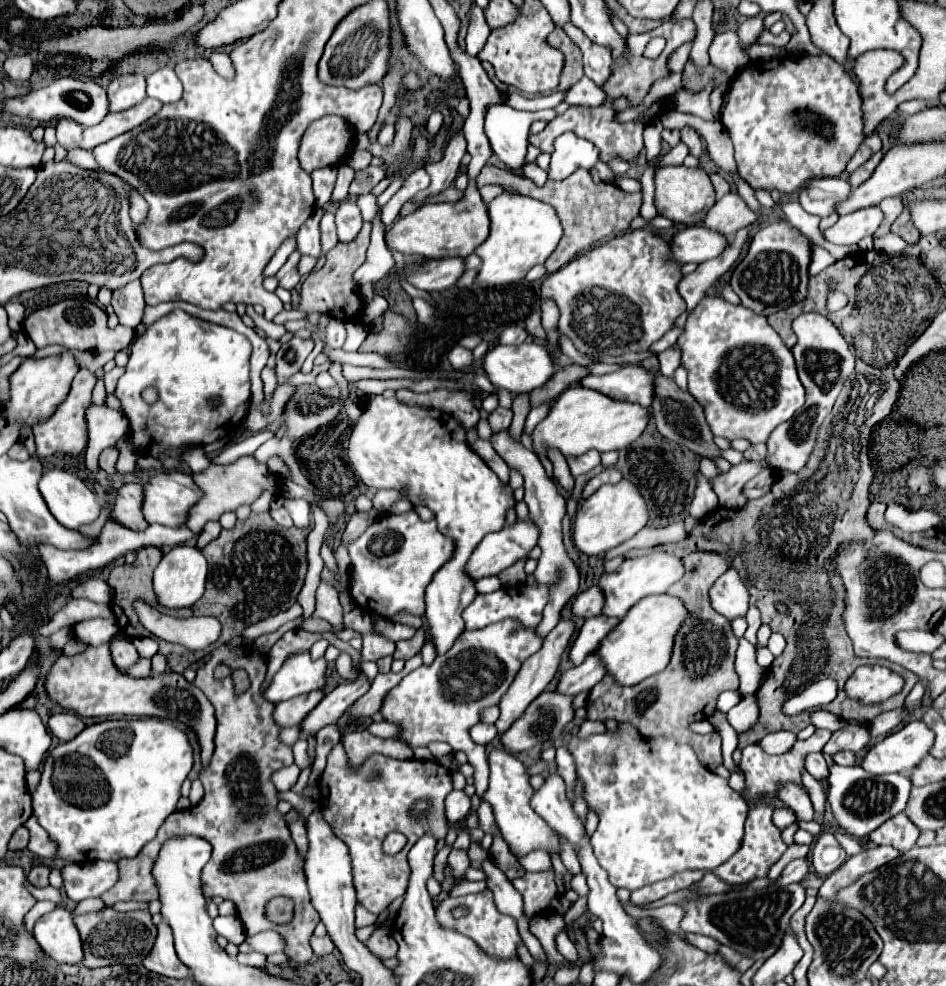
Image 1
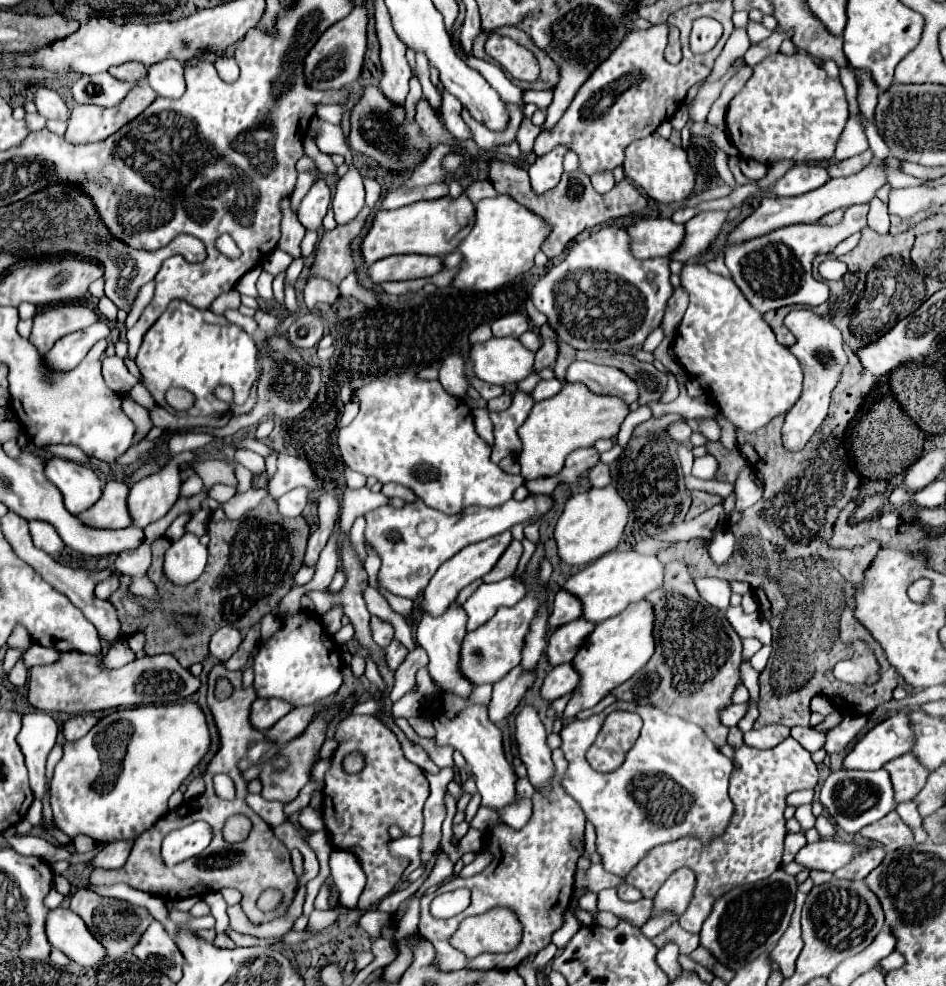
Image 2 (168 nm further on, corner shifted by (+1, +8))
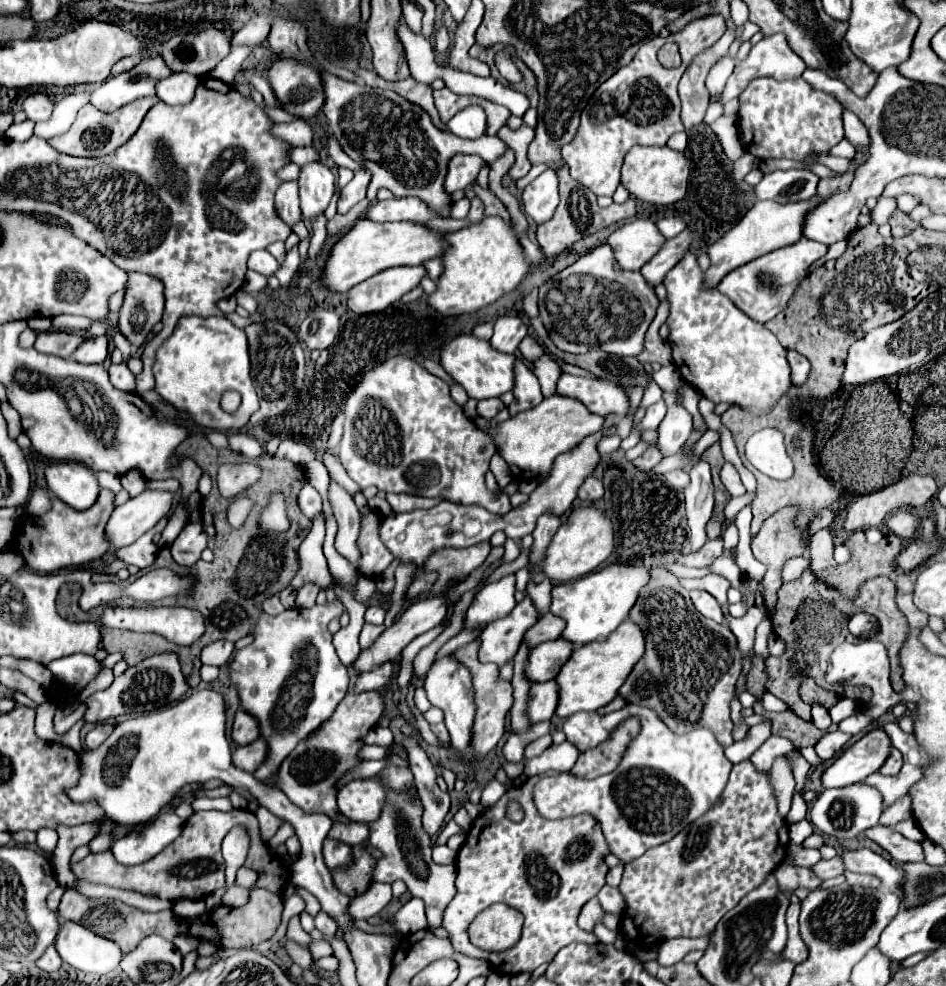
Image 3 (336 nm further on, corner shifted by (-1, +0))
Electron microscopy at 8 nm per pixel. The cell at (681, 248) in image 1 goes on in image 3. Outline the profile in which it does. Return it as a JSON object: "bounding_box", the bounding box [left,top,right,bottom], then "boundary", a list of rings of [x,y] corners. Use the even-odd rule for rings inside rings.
{"bounding_box":[607,219,667,271],"boundary":[[[635,219],[625,223],[607,239],[615,251],[617,263],[631,271],[639,271],[645,263],[649,263],[665,245],[665,241],[667,239],[661,235],[657,225],[649,219]]]}

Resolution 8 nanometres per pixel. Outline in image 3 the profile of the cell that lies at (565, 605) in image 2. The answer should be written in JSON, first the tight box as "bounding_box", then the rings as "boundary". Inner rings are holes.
{"bounding_box":[525,613,565,647],"boundary":[[[547,613],[543,619],[539,619],[539,621],[525,633],[525,639],[531,639],[531,647],[535,647],[535,645],[539,645],[539,643],[551,641],[551,639],[559,639],[561,633],[563,633],[563,627],[565,627],[565,621],[563,621],[563,619],[559,619],[557,615]]]}

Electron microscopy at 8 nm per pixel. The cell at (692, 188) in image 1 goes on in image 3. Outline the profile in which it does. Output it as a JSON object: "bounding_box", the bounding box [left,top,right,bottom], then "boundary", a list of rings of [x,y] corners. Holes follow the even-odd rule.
{"bounding_box":[621,145,689,205],"boundary":[[[635,145],[627,155],[621,169],[621,185],[637,199],[653,205],[671,205],[685,197],[689,183],[689,159],[665,147],[641,147]]]}

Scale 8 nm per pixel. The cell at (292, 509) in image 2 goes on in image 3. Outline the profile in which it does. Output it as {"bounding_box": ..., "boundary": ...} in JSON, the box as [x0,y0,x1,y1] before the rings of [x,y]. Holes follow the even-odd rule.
{"bounding_box":[297,483,321,519],"boundary":[[[305,483],[305,487],[299,491],[297,505],[305,517],[313,519],[313,515],[321,511],[321,495],[309,483]]]}

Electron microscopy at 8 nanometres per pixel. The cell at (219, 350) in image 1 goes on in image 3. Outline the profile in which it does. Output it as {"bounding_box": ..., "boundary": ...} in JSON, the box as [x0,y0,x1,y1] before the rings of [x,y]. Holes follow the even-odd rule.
{"bounding_box":[153,317,259,433],"boundary":[[[181,317],[173,333],[157,349],[153,365],[155,391],[167,403],[185,411],[199,427],[233,433],[243,429],[259,409],[259,399],[249,371],[251,361],[245,331],[235,327],[227,317]],[[225,391],[237,391],[241,395],[241,405],[235,413],[225,413],[219,405]]]}

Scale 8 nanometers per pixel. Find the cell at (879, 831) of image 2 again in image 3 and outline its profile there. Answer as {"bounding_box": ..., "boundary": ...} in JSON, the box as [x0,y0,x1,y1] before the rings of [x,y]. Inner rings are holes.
{"bounding_box":[865,825,923,863],"boundary":[[[875,825],[865,831],[865,837],[881,845],[897,863],[907,863],[907,861],[923,861],[923,849],[921,843],[905,839],[901,833],[897,833],[891,827],[885,825]]]}

